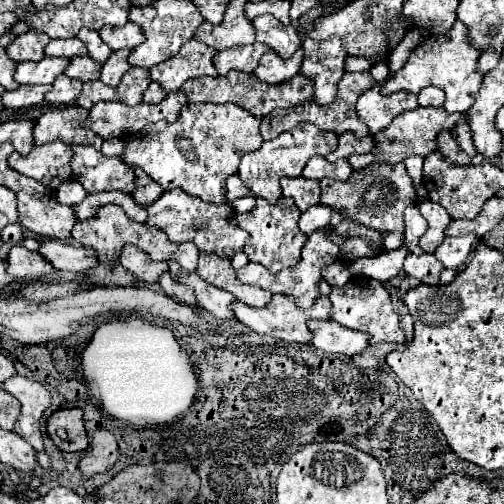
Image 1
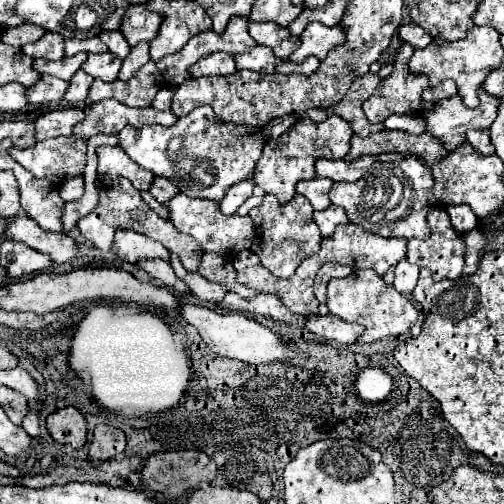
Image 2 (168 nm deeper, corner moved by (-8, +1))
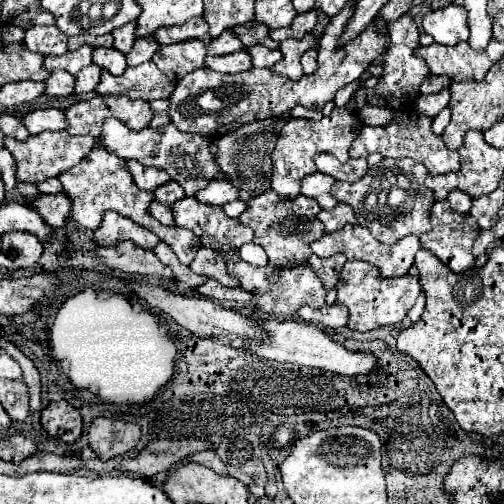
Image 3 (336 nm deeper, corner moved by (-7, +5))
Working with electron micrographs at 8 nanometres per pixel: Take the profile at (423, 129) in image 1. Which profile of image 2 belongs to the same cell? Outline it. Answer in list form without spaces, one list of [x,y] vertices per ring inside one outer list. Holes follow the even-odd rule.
[[[480,92],[480,106],[474,110],[464,106],[458,94],[440,100],[434,110],[424,112],[424,120],[428,124],[426,130],[432,136],[440,138],[444,148],[452,152],[466,142],[464,136],[468,130],[484,130],[492,126],[500,106],[498,102],[500,100],[496,100],[496,96],[486,92]]]

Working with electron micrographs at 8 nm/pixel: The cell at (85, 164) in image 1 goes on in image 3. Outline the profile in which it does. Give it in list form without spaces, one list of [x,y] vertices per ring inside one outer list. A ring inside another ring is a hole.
[[[127,160],[125,164],[133,176],[133,182],[141,190],[155,190],[157,186],[161,186],[169,180],[167,172],[163,172],[161,168],[147,168],[147,166],[139,164],[137,160]]]

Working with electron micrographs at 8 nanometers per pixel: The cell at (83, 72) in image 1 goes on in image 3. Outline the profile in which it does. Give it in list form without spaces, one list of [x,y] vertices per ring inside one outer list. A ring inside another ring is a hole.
[[[95,48],[93,50],[93,62],[97,66],[101,66],[103,70],[111,72],[113,76],[121,76],[123,70],[127,68],[125,56],[115,48]]]

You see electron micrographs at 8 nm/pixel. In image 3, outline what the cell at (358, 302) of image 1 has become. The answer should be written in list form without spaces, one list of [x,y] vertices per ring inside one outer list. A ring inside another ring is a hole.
[[[359,260],[345,262],[341,278],[335,288],[337,288],[337,304],[349,308],[349,328],[357,332],[369,332],[381,326],[401,324],[401,320],[413,308],[417,296],[421,294],[421,286],[415,276],[383,278],[379,274],[379,268]]]

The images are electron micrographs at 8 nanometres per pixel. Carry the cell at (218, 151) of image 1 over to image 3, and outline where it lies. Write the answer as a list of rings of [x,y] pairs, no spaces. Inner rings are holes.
[[[111,118],[103,124],[103,146],[105,150],[117,154],[123,160],[137,160],[145,166],[155,166],[165,170],[183,190],[187,196],[195,196],[195,192],[203,190],[211,180],[215,180],[221,174],[221,168],[217,164],[217,136],[197,136],[179,132],[175,124],[167,124],[161,128],[143,128],[143,130],[131,130],[125,122]]]

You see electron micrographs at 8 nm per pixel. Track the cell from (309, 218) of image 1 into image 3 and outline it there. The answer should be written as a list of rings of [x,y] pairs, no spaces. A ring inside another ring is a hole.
[[[337,204],[333,210],[321,210],[317,214],[317,218],[323,222],[327,232],[335,232],[339,228],[343,228],[345,224],[355,224],[355,214],[351,212],[351,208],[347,208],[345,204]]]

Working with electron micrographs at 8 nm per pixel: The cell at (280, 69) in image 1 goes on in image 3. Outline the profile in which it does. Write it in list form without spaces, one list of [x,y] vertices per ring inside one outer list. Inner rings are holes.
[[[307,50],[301,58],[301,64],[305,74],[313,74],[317,70],[317,50]]]

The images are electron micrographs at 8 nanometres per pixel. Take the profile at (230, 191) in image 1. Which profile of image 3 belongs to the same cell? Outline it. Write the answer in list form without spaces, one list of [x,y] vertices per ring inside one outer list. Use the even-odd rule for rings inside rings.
[[[211,180],[211,184],[203,188],[203,192],[197,192],[195,198],[211,206],[225,206],[231,200],[239,200],[239,188],[235,188],[229,180]]]

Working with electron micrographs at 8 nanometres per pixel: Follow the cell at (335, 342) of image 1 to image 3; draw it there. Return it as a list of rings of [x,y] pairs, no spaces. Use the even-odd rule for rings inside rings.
[[[339,304],[323,306],[323,308],[317,308],[317,310],[311,308],[311,306],[305,306],[305,308],[299,308],[297,316],[303,322],[317,324],[317,326],[323,326],[323,328],[329,328],[329,330],[337,330],[337,328],[347,326],[349,312],[345,308],[341,308]]]

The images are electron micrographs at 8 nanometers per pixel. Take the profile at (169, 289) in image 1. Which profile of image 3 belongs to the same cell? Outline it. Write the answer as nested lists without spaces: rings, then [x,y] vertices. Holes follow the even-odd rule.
[[[121,242],[111,248],[97,248],[95,252],[101,256],[101,262],[105,266],[117,268],[125,274],[157,274],[161,278],[173,280],[173,272],[169,272],[169,268],[155,258],[155,252],[143,250],[131,242]]]

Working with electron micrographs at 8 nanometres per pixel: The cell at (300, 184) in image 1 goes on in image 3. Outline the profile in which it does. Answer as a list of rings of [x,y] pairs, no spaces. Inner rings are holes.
[[[315,172],[301,180],[301,194],[315,198],[323,210],[331,210],[337,204],[337,200],[331,196],[333,184],[335,184],[335,180],[331,176]]]

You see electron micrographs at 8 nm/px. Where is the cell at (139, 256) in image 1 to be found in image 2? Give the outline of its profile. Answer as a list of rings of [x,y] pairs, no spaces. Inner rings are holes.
[[[116,230],[112,252],[124,262],[138,262],[140,258],[162,258],[168,260],[170,252],[156,240],[142,236],[132,230]]]

